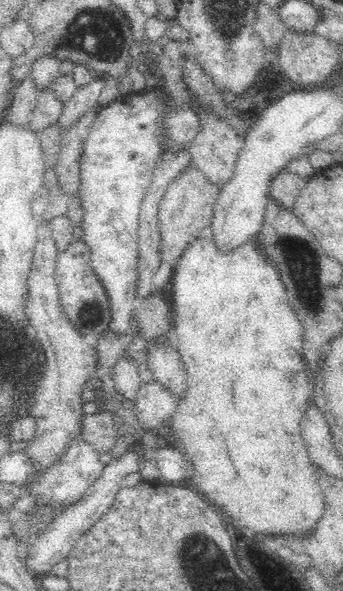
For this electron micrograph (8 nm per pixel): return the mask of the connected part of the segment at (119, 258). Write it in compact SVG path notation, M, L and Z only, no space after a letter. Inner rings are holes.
M154 90L125 94L96 113L82 151L80 186L77 196L82 201L84 233L81 239L91 248L91 266L111 302L109 332L131 332L138 302L139 207L145 199L160 153L160 95Z

